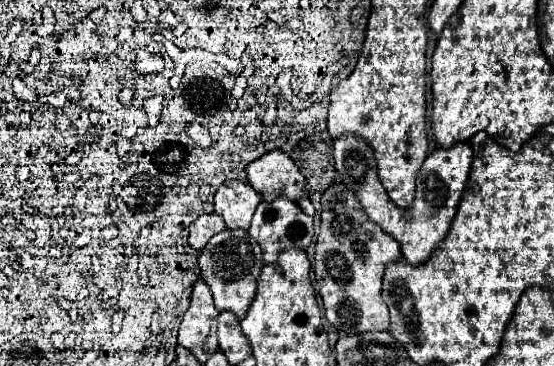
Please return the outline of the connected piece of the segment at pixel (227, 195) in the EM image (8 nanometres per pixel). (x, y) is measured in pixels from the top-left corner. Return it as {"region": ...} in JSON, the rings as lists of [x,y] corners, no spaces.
{"region":[[[227,181],[215,193],[215,213],[229,229],[249,229],[261,195],[245,181]]]}

